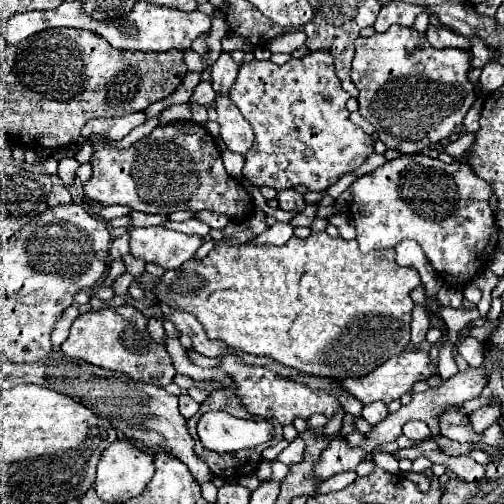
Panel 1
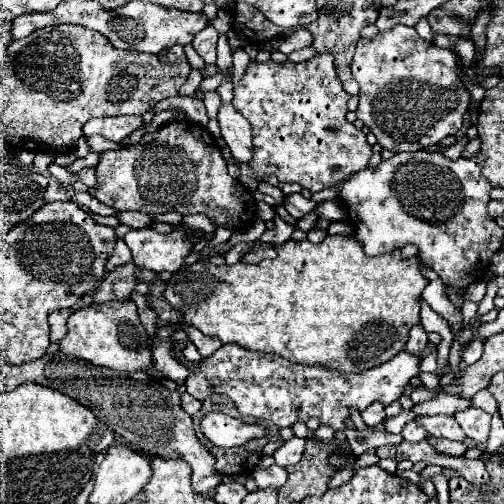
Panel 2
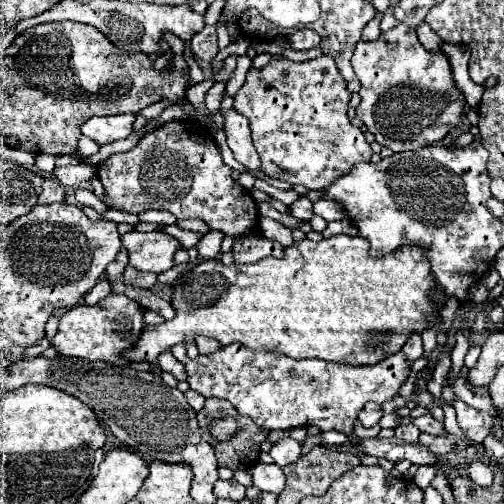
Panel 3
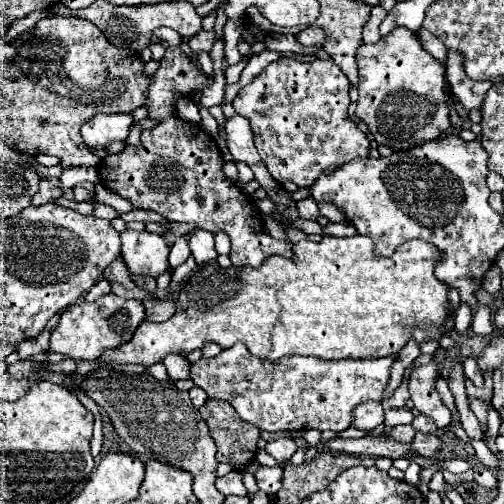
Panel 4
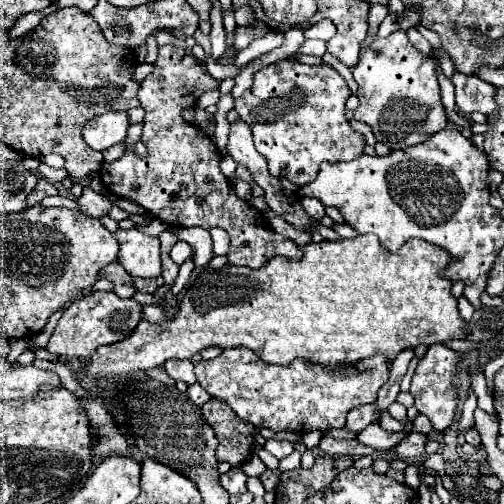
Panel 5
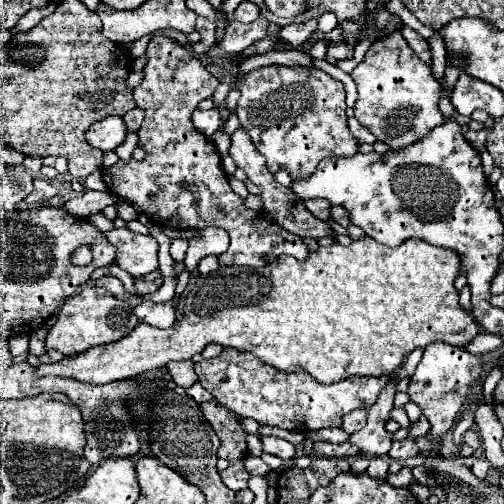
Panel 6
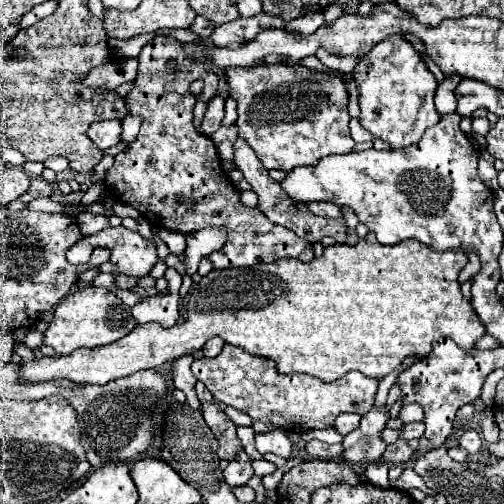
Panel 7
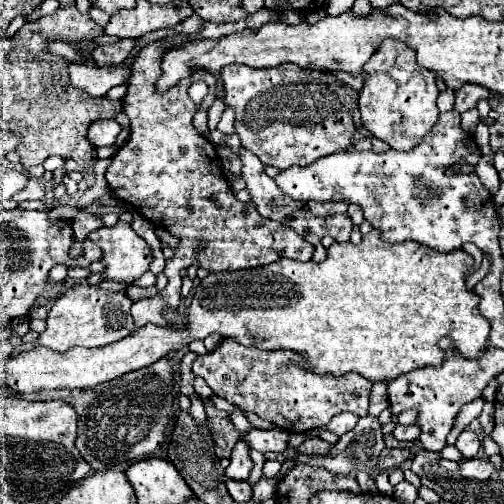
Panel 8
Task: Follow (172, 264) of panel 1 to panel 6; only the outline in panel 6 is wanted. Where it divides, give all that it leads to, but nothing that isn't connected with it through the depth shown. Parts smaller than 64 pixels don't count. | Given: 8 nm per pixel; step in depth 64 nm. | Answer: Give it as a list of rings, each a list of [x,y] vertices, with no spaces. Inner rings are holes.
[[[114,228],[106,236],[118,248],[116,264],[134,278],[158,270],[158,242],[152,236],[142,236],[128,228]]]

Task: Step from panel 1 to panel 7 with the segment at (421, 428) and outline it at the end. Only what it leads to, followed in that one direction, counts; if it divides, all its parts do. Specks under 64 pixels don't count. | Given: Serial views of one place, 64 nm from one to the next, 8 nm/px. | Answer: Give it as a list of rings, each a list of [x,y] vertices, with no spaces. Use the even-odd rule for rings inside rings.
[[[386,406],[372,408],[360,422],[360,428],[356,432],[350,432],[344,436],[344,454],[342,460],[352,466],[366,468],[368,464],[374,464],[382,458],[386,450],[386,442],[382,440],[382,430],[386,428],[386,422],[390,418],[390,410]]]

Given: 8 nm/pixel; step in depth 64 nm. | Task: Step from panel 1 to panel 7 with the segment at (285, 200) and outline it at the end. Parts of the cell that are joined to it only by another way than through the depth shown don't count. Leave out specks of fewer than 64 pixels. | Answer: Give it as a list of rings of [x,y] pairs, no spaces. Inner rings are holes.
[[[308,202],[308,208],[312,214],[322,218],[340,218],[340,206],[328,204],[328,202]]]

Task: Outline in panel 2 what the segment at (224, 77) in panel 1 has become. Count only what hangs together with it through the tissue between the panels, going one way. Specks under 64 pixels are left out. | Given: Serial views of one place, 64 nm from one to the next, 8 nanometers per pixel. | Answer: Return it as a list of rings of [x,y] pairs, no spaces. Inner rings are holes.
[[[224,34],[218,38],[218,58],[216,58],[216,66],[218,66],[220,72],[232,70],[232,52],[228,48],[228,40],[226,40]],[[232,76],[228,78],[228,80],[224,80],[218,88],[216,88],[216,92],[220,94],[220,98],[222,103],[229,104],[233,100],[233,89],[234,89],[234,82],[232,82]]]

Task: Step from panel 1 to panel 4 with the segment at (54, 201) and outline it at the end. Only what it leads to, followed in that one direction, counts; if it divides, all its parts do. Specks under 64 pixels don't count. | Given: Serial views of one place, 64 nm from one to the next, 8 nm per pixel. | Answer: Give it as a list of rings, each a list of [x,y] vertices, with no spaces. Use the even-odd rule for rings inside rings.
[[[42,178],[42,180],[40,180],[40,190],[38,190],[38,194],[32,198],[32,204],[46,204],[46,202],[56,200],[56,198],[60,198],[60,196],[62,196],[62,188],[60,188],[56,182],[52,182],[50,178]]]

